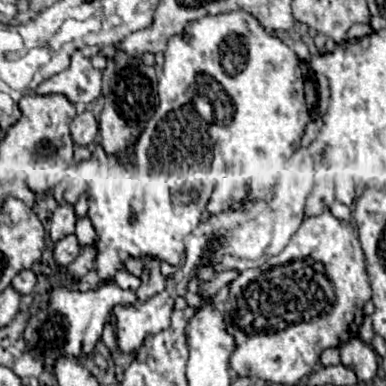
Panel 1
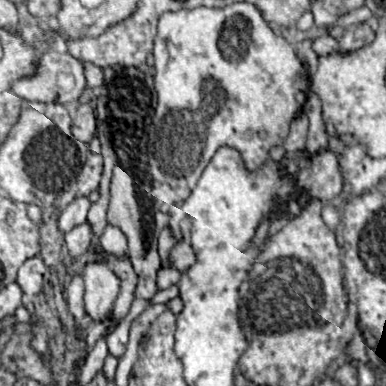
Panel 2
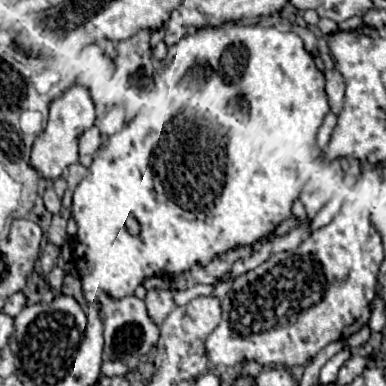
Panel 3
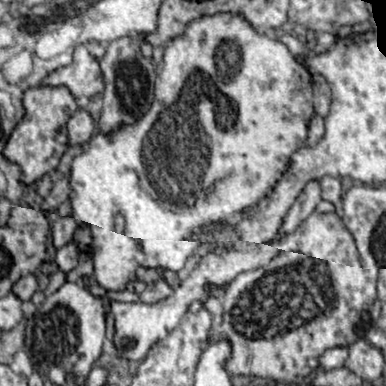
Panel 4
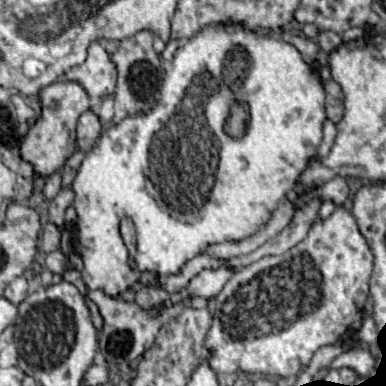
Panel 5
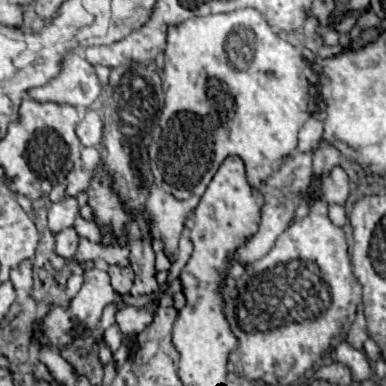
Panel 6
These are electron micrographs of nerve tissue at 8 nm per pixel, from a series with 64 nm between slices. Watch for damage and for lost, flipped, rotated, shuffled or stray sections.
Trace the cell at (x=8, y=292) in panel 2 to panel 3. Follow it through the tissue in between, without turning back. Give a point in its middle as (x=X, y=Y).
(x=0, y=329)

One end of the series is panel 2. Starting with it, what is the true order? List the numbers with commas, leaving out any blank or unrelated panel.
2, 6, 1, 4, 5, 3

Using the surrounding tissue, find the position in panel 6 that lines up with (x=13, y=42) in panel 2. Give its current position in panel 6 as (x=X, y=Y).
(x=20, y=47)

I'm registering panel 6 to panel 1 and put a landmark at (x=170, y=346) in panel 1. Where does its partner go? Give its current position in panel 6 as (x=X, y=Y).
(x=165, y=346)

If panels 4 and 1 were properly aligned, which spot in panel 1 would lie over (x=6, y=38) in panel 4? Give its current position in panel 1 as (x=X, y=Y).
(x=9, y=39)

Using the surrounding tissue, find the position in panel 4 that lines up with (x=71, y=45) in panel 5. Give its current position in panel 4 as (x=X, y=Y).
(x=63, y=44)

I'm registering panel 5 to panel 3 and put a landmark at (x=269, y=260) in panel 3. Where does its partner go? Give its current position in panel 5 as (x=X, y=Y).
(x=262, y=266)

